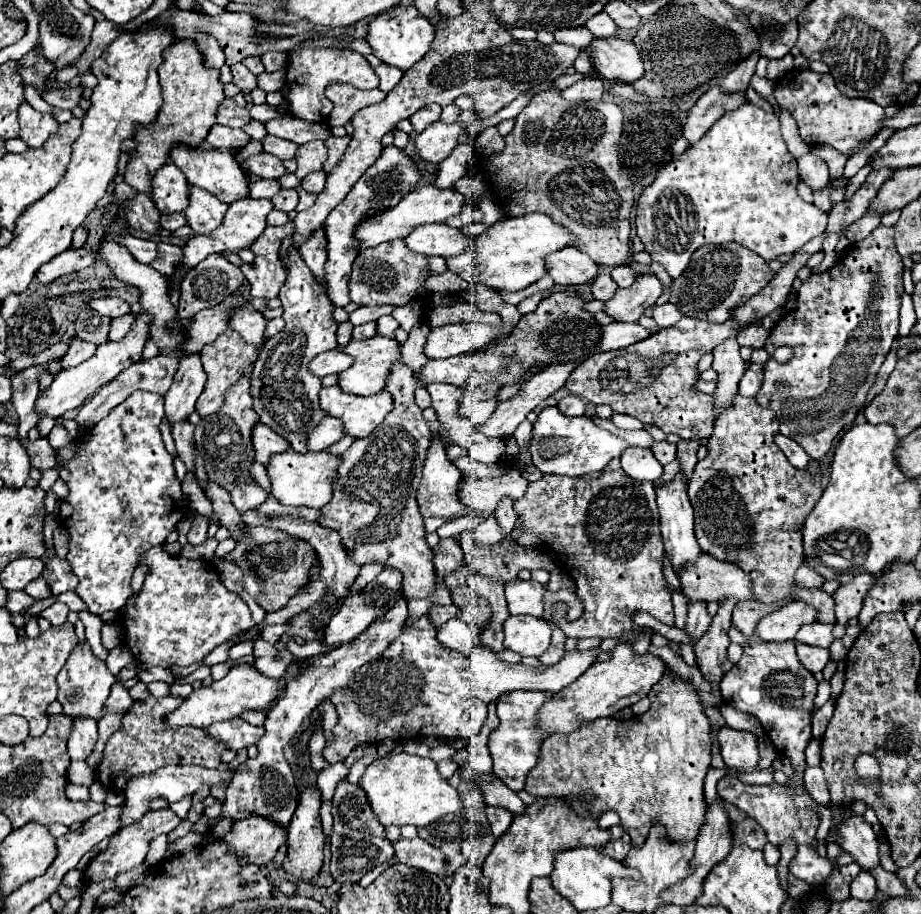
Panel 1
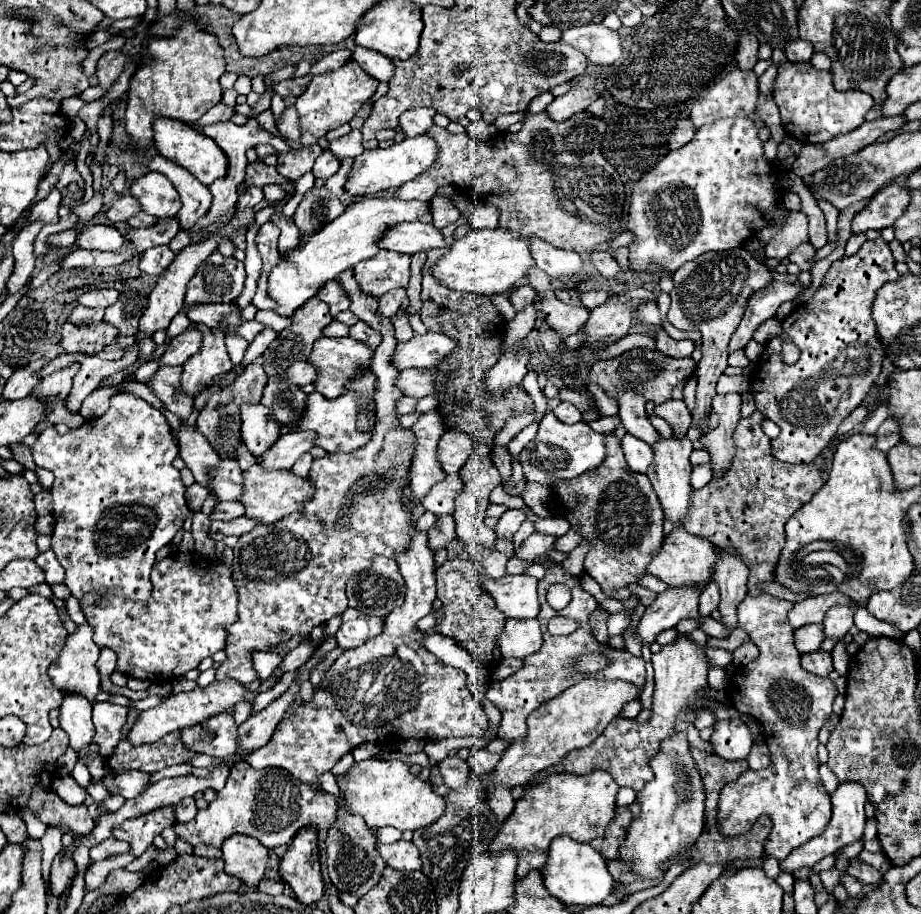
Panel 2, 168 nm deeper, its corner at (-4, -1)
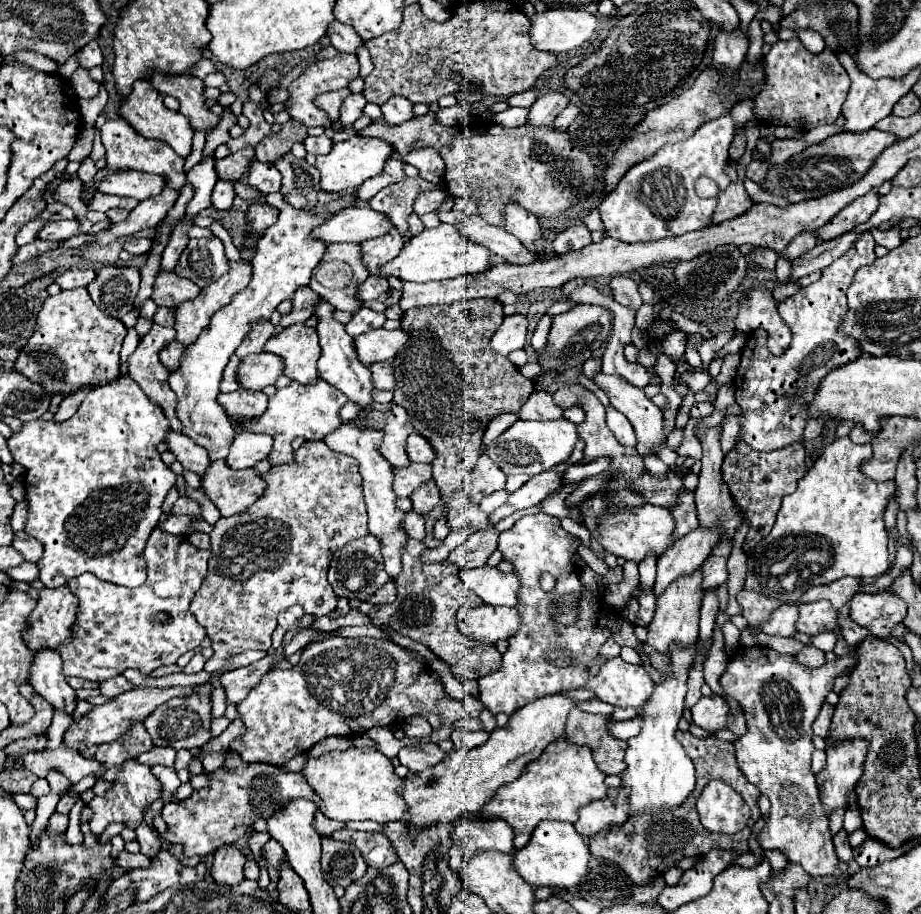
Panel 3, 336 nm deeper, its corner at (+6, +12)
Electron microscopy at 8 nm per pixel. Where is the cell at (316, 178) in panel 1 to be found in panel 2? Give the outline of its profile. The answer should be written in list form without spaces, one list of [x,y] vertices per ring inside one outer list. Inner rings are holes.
[[[325,151],[325,153],[315,161],[315,165],[313,165],[313,175],[315,175],[317,179],[329,179],[331,175],[337,173],[339,165],[341,165],[339,159],[335,159],[335,157],[331,155],[331,151]]]

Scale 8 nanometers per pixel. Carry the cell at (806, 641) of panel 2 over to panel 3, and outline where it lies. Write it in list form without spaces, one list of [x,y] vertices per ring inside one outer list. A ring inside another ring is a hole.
[[[795,604],[779,606],[779,610],[775,610],[767,622],[763,622],[761,626],[749,626],[749,632],[751,634],[763,632],[769,636],[793,636],[797,618],[799,618],[799,612]]]

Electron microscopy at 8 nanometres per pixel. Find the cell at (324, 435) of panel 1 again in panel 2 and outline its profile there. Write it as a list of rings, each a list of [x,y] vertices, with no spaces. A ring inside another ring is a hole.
[[[311,431],[285,433],[269,451],[265,451],[265,455],[261,455],[259,463],[269,469],[289,469],[303,453],[315,447],[315,441],[317,437]]]

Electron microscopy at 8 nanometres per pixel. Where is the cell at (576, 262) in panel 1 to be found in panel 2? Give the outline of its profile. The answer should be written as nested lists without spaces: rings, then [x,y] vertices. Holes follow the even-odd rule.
[[[531,237],[531,255],[539,269],[543,269],[551,281],[571,279],[571,277],[587,277],[585,261],[579,253],[557,249],[539,237]]]

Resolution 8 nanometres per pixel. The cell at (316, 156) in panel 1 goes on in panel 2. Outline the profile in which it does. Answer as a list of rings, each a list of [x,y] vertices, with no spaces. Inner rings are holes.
[[[313,143],[309,147],[301,147],[301,149],[291,149],[289,153],[281,153],[277,171],[287,179],[297,181],[299,177],[303,177],[305,173],[311,171],[315,159],[321,153],[323,153],[323,149],[319,147],[319,143]]]

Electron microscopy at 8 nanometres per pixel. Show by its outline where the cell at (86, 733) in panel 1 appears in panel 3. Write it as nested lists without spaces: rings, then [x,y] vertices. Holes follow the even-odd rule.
[[[39,650],[39,654],[35,654],[29,684],[53,708],[69,714],[75,710],[75,690],[65,682],[63,662],[57,650]]]

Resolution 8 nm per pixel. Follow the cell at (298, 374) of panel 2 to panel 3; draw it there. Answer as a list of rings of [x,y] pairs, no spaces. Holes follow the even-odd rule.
[[[249,354],[237,366],[237,382],[245,390],[263,390],[283,374],[283,362],[275,354]]]

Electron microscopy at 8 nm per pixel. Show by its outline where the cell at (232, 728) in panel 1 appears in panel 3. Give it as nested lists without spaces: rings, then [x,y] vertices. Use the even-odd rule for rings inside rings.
[[[201,684],[195,686],[195,694],[183,696],[183,698],[171,698],[171,702],[165,702],[163,706],[157,706],[153,714],[149,714],[143,720],[143,726],[147,734],[151,734],[151,740],[155,746],[169,746],[175,750],[197,750],[211,738],[211,692],[213,686]]]

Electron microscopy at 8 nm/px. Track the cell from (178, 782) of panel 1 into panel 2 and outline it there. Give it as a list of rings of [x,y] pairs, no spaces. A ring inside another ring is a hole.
[[[125,771],[121,775],[103,777],[109,793],[119,793],[123,797],[137,797],[151,785],[151,773],[145,771]]]

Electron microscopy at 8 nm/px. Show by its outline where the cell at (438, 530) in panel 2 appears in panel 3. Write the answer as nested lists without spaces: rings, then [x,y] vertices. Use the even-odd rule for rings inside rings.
[[[423,482],[423,486],[419,486],[415,490],[415,494],[411,494],[413,500],[413,510],[419,514],[427,514],[431,508],[441,506],[441,494],[439,488],[433,482]]]

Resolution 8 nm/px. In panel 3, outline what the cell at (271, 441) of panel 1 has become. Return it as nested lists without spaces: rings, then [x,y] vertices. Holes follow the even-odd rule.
[[[235,390],[231,394],[219,394],[219,404],[225,406],[231,418],[257,418],[267,408],[267,396],[253,390]]]

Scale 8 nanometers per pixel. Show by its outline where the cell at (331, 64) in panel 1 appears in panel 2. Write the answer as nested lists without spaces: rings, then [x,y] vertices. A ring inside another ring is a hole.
[[[349,59],[345,65],[341,65],[335,71],[313,77],[305,93],[297,97],[297,103],[295,103],[301,117],[301,129],[303,129],[301,143],[303,145],[317,143],[319,137],[323,137],[327,131],[351,121],[351,117],[361,109],[361,105],[375,93],[377,85],[379,81],[369,77],[353,59]]]

